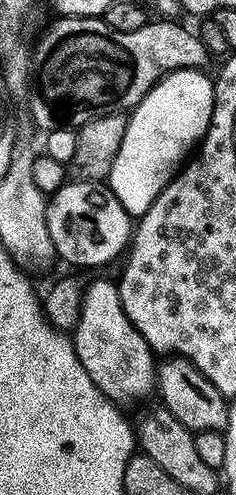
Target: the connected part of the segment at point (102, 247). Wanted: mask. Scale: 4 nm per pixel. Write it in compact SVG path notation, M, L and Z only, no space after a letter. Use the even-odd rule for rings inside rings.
M79 179L69 180L57 193L51 194L48 201L48 226L50 239L54 239L56 257L72 265L104 265L114 260L120 252L121 256L129 248L130 234L134 229L129 213L124 210L122 203L118 203L107 184Z

